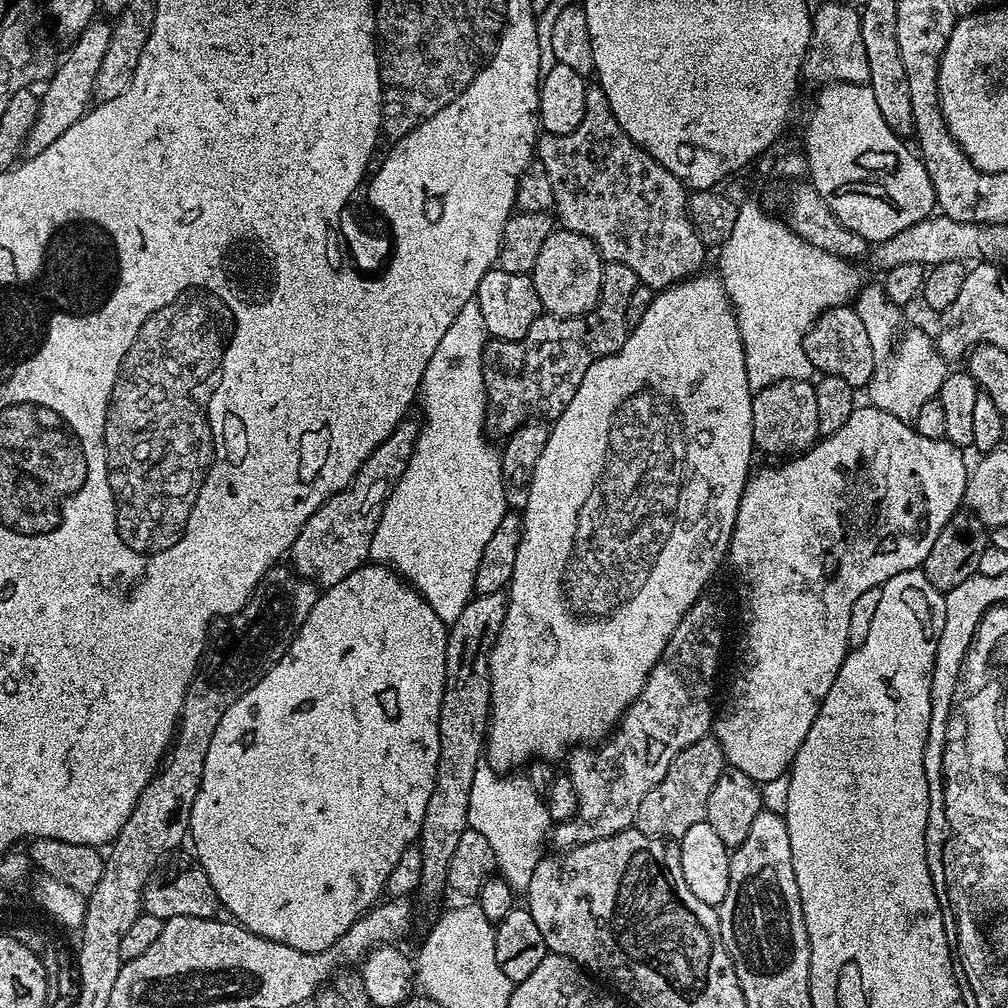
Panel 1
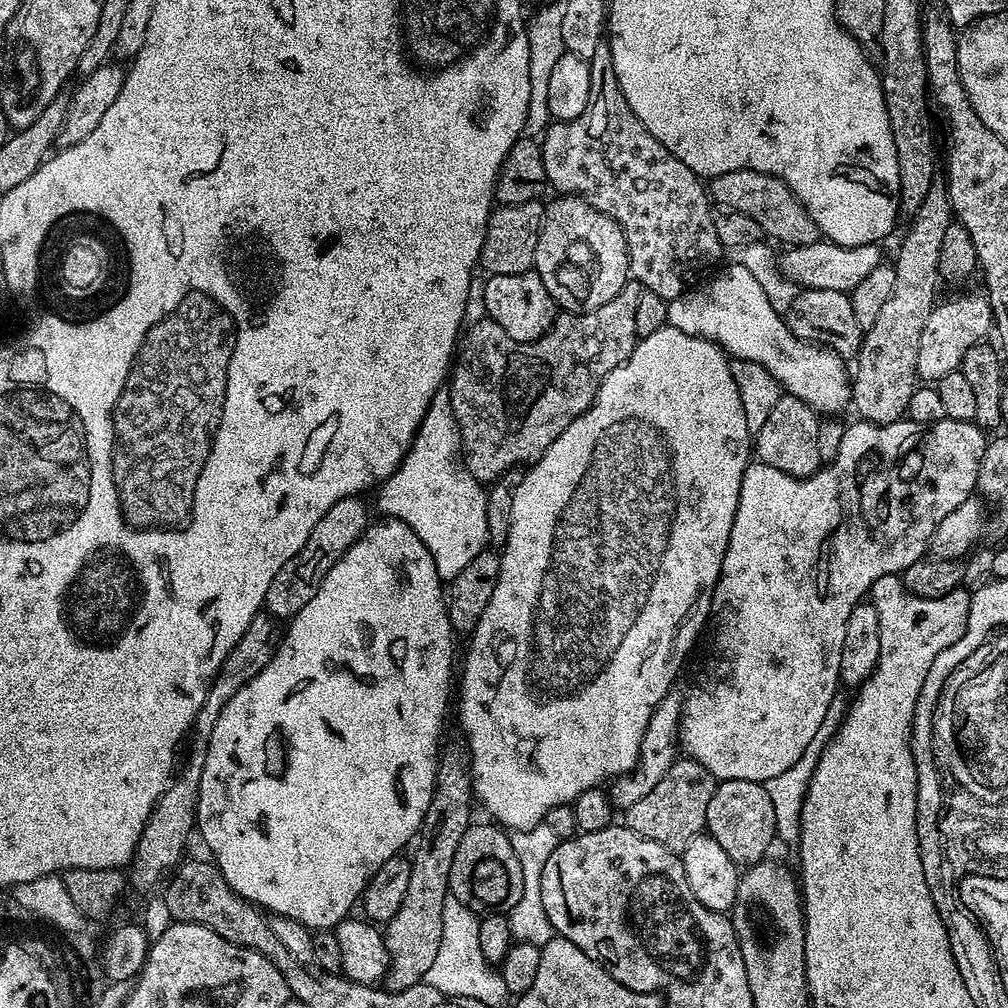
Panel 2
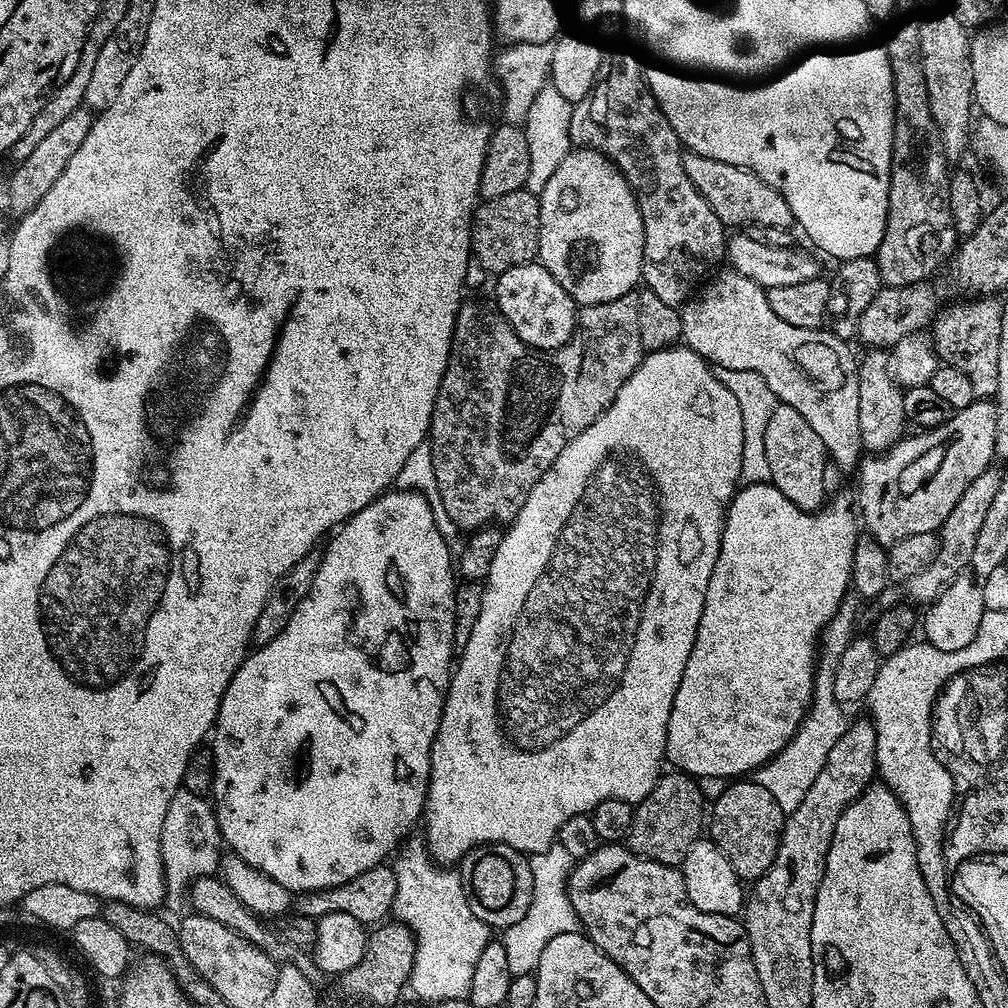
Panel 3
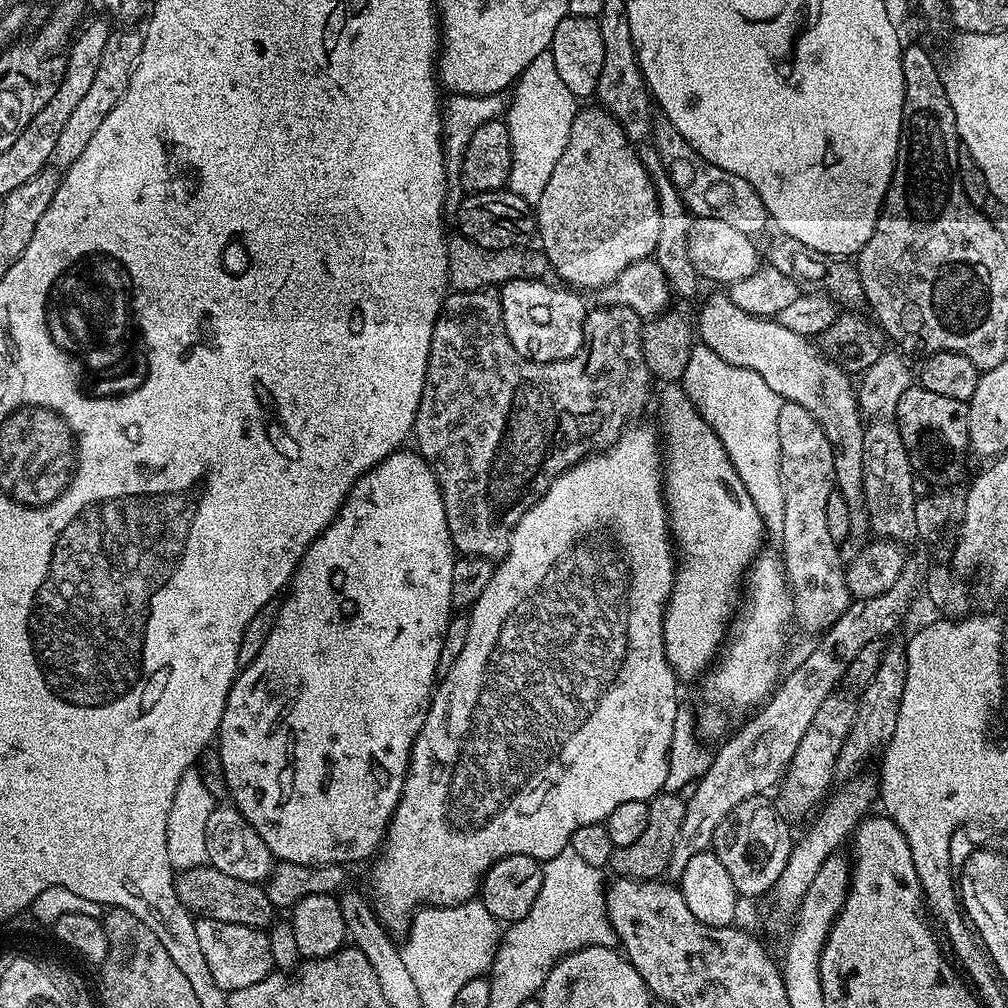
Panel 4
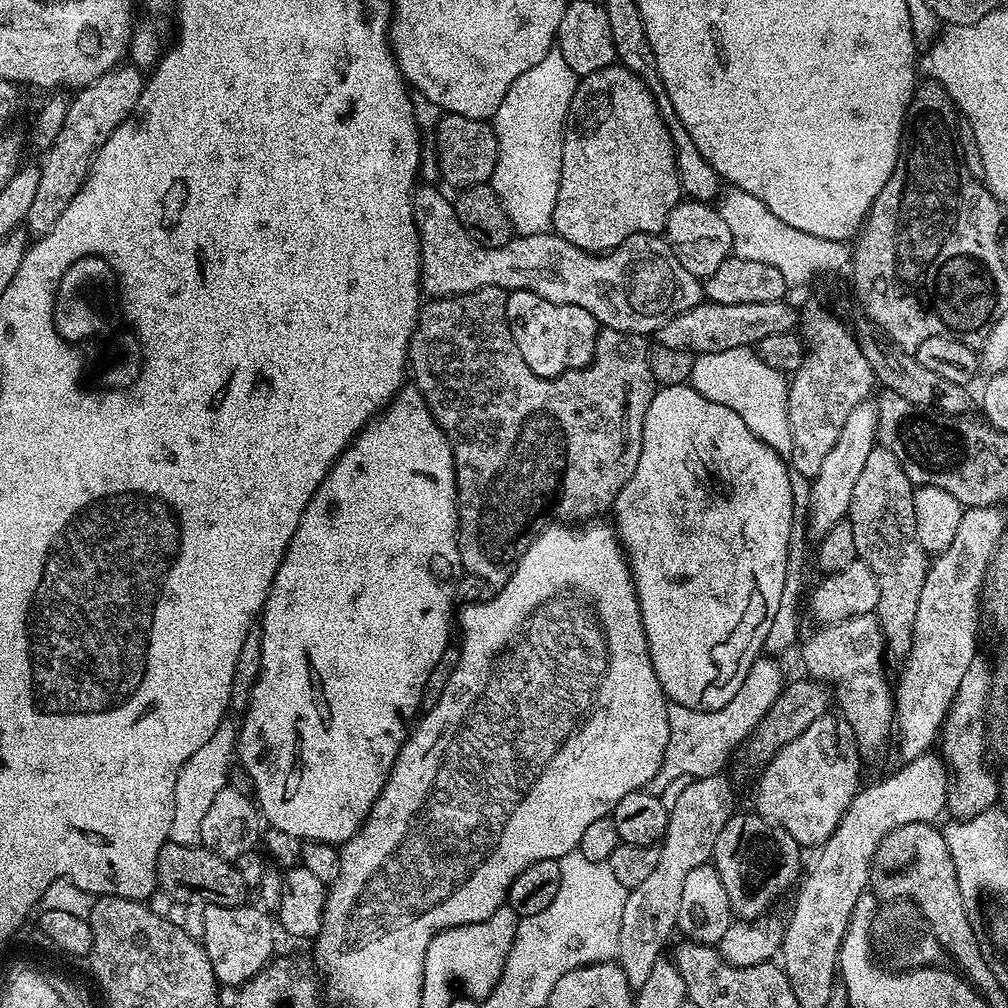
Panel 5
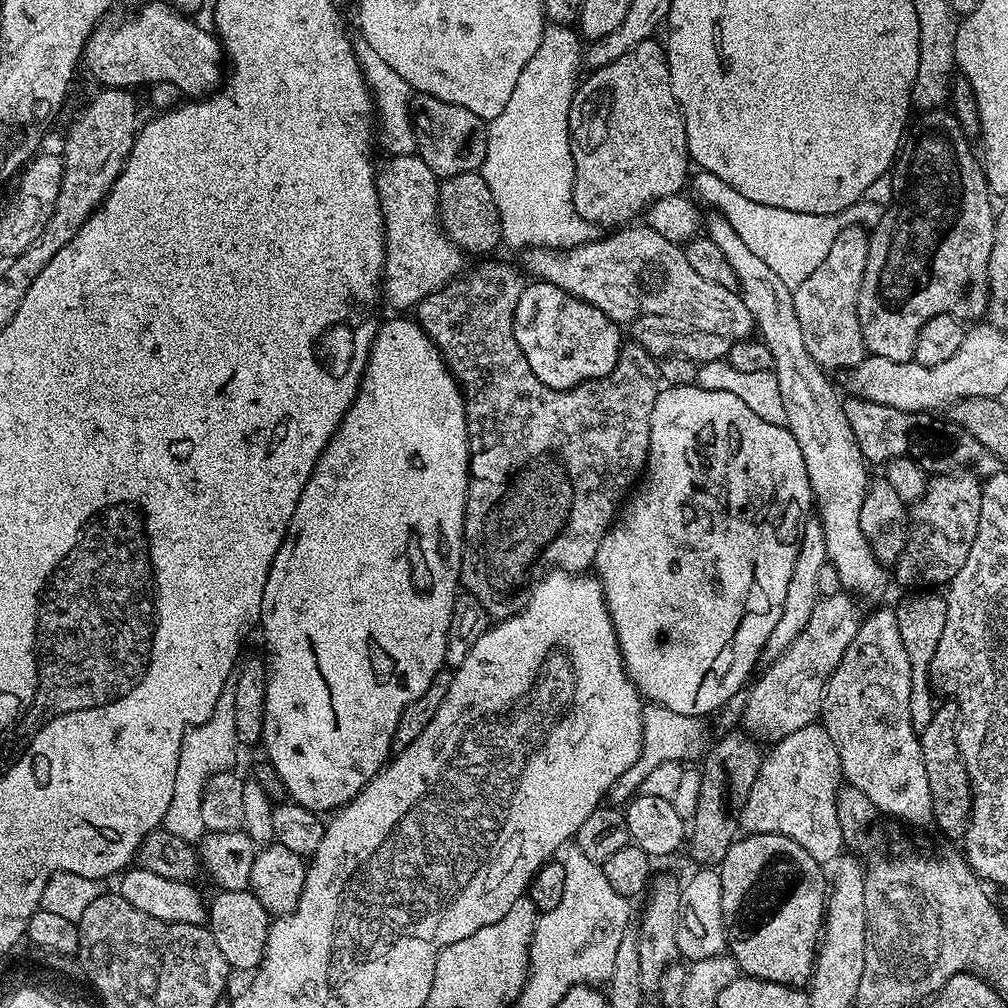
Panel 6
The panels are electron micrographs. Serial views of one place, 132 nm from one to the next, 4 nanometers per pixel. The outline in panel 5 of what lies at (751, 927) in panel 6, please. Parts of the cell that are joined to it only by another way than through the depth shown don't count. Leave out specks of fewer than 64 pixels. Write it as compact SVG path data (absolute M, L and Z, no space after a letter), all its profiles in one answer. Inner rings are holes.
M755 811L739 812L729 816L726 826L722 826L718 842L714 842L711 863L722 878L722 886L726 886L726 898L730 898L733 917L759 920L788 887L791 889L801 879L802 848L790 834L786 834L786 830L771 824Z

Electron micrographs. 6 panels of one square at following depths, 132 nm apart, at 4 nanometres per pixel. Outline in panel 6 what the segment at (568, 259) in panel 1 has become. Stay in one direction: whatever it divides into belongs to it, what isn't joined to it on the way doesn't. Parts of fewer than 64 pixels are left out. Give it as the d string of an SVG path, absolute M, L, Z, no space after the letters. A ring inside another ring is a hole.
M655 39L644 40L638 46L634 46L634 50L622 54L622 58L618 58L601 68L589 71L587 74L589 76L585 80L583 77L577 83L576 93L573 94L572 101L568 107L568 145L574 158L572 201L574 202L574 210L586 223L593 226L601 224L602 227L608 228L604 230L612 230L617 226L624 226L629 222L635 221L632 219L636 215L637 219L647 209L648 205L653 204L658 198L674 196L685 191L684 188L686 188L690 180L690 171L688 172L688 168L690 169L690 157L688 154L688 143L686 142L686 126L670 86L670 70L668 69L668 59L664 53L663 43L657 42Z

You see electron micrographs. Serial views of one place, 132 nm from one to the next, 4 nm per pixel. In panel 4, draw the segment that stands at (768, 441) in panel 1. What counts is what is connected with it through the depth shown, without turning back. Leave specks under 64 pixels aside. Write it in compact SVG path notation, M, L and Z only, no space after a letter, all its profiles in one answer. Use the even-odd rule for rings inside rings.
M781 403L778 410L778 446L780 447L780 465L782 466L782 490L786 494L786 510L784 521L778 529L780 536L779 553L782 555L784 577L792 589L792 614L797 625L804 627L808 634L823 634L828 627L848 609L854 597L848 590L844 577L845 565L840 564L841 545L830 536L826 523L826 502L837 487L835 478L836 454L830 438L823 432L822 426L816 421L810 410L793 403Z

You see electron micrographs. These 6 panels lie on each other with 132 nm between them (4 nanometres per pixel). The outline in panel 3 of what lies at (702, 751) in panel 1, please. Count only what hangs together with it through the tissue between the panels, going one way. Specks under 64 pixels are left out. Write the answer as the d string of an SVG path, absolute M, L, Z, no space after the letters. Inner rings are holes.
M668 770L656 781L654 790L635 805L632 825L626 837L627 847L648 860L683 865L686 850L695 840L701 839L700 827L706 824L706 800L700 797L700 788L687 772Z

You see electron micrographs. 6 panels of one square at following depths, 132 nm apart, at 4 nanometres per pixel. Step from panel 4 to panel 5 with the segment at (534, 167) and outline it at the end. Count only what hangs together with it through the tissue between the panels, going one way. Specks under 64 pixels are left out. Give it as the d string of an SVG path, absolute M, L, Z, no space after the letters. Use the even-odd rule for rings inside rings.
M552 47L538 62L538 66L530 66L526 74L522 74L506 90L506 98L502 98L502 106L498 106L491 126L496 131L498 142L498 162L494 166L494 174L490 186L494 194L502 202L506 214L510 218L513 229L521 236L547 232L552 228L554 202L560 185L562 174L562 154L564 153L564 124L568 120L568 107L574 98L578 78L570 66L566 66L566 58L562 58L559 47Z

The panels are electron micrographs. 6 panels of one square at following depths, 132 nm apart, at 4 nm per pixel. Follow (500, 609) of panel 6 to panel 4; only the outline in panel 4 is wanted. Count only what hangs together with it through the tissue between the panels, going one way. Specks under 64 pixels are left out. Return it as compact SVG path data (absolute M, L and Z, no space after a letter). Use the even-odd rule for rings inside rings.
M480 289L478 291L457 292L444 297L444 304L434 326L434 334L430 342L430 358L428 359L428 373L422 390L422 402L418 406L416 415L416 426L414 429L415 447L426 463L432 468L436 475L436 481L442 494L442 502L446 506L446 522L450 530L452 547L460 556L481 556L493 562L503 560L504 555L510 550L512 531L518 526L518 522L540 501L544 491L555 482L566 469L572 468L580 460L593 455L605 448L610 448L612 443L625 428L629 427L637 419L636 415L648 404L648 395L652 392L654 379L646 366L643 358L642 341L640 340L640 329L642 317L634 314L626 306L609 304L607 306L596 306L589 311L584 323L584 344L576 351L575 356L569 360L558 362L546 362L539 364L533 360L527 360L514 350L510 338L506 334L505 319L502 318L502 302L497 289Z

